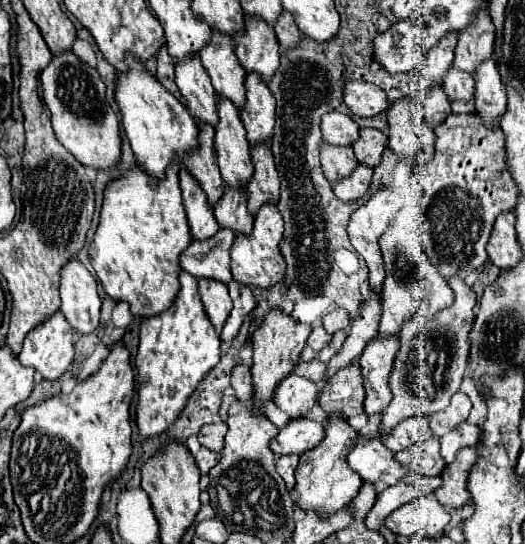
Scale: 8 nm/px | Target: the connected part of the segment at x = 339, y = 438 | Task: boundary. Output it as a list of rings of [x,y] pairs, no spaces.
[[[329,415],[327,425],[325,425],[325,439],[305,451],[299,457],[299,465],[295,469],[295,479],[297,479],[297,489],[299,489],[299,501],[297,505],[301,509],[315,509],[323,515],[335,513],[339,509],[345,509],[353,497],[357,495],[359,487],[363,485],[363,479],[347,465],[347,455],[355,447],[357,441],[357,431],[347,423],[345,417],[341,415]]]

